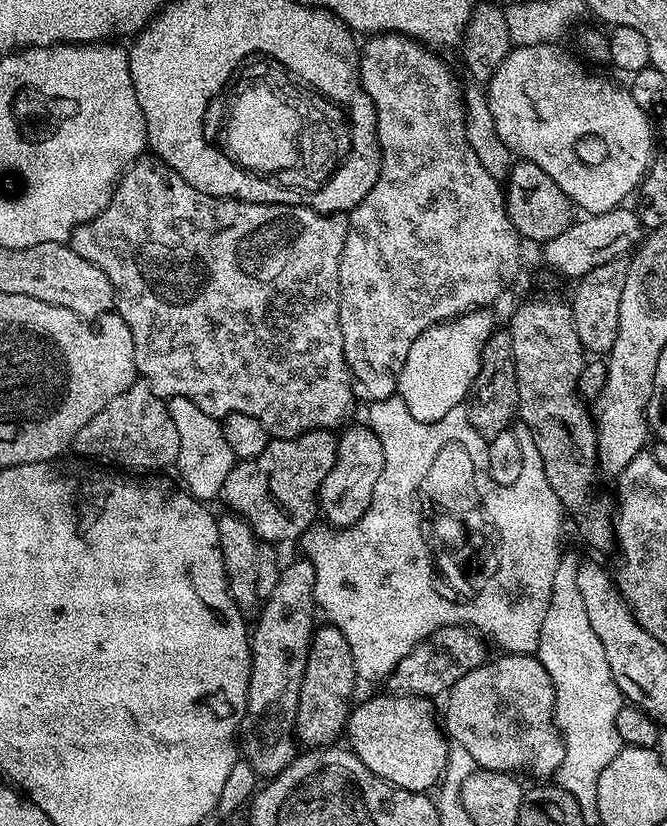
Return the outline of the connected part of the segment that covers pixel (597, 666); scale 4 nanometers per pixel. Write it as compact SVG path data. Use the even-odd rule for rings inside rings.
M565 551L554 570L554 586L550 586L550 610L546 610L546 618L542 621L542 634L534 653L536 659L546 666L546 674L550 674L550 682L554 686L556 699L556 720L580 720L580 718L602 718L604 732L604 762L614 762L620 753L622 741L618 734L618 710L625 707L623 692L614 682L610 662L606 662L606 650L602 650L602 642L598 634L590 626L590 618L586 614L586 606L582 603L582 594L578 590L578 570L582 563L574 553Z

